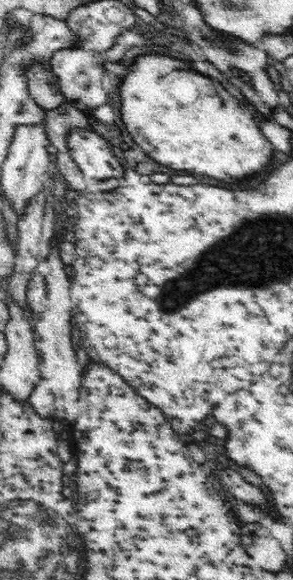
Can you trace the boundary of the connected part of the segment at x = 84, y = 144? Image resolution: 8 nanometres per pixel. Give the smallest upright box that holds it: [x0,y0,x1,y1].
[67,129,129,180]

